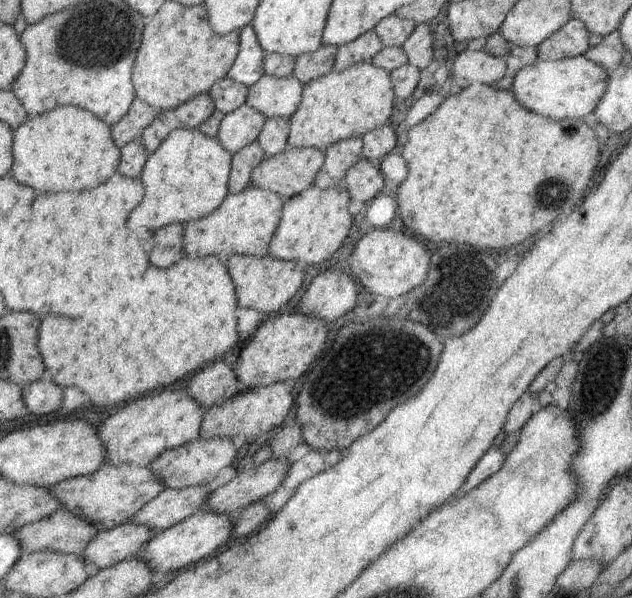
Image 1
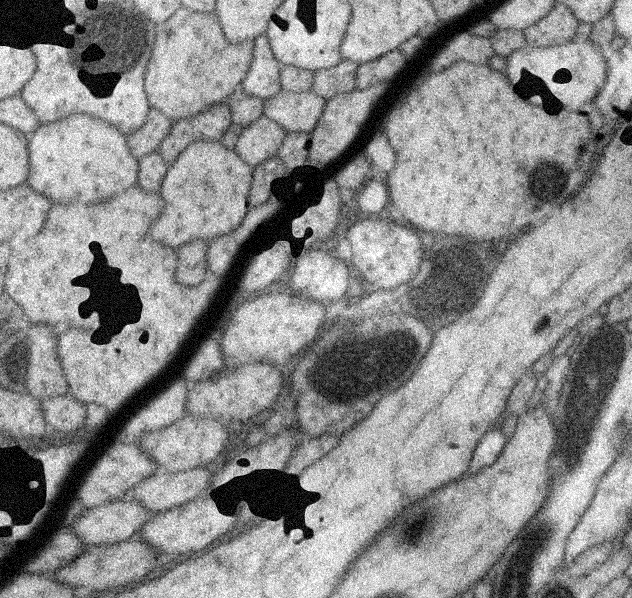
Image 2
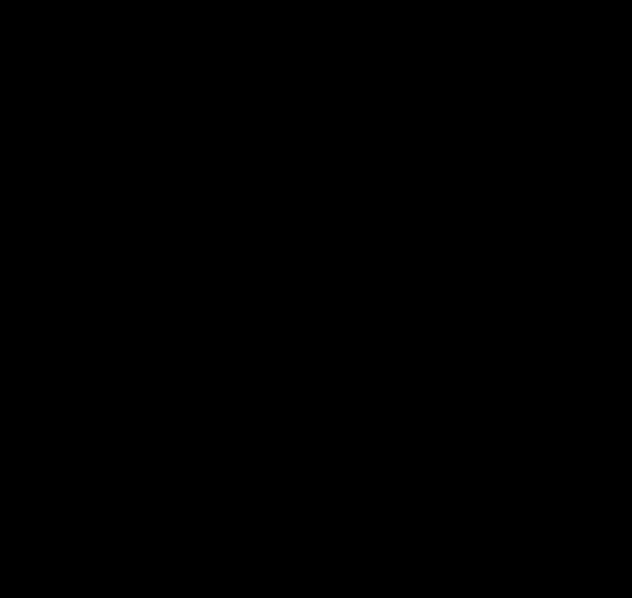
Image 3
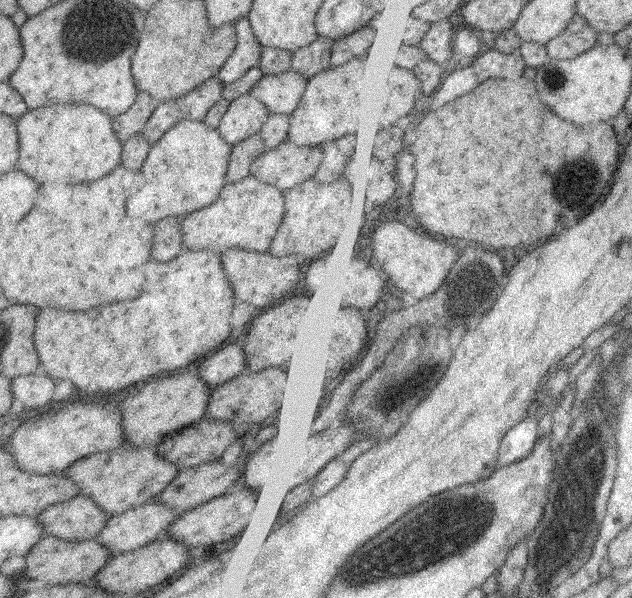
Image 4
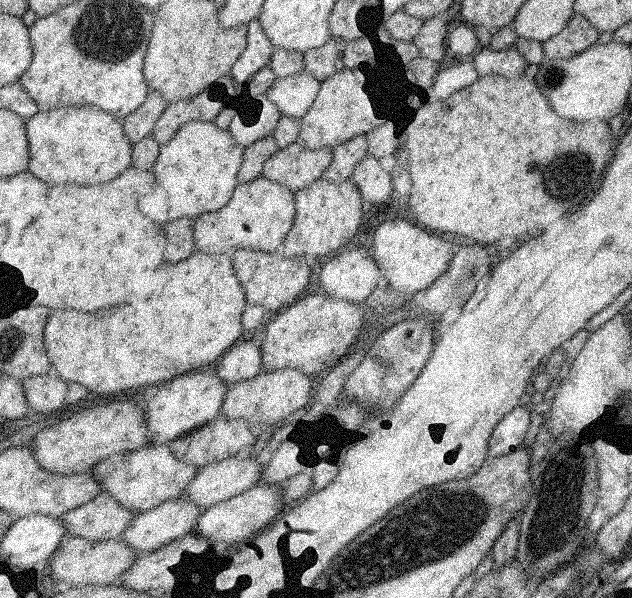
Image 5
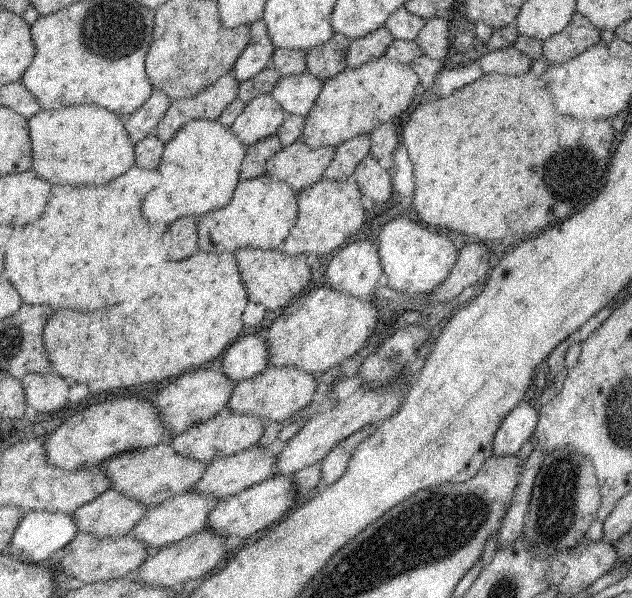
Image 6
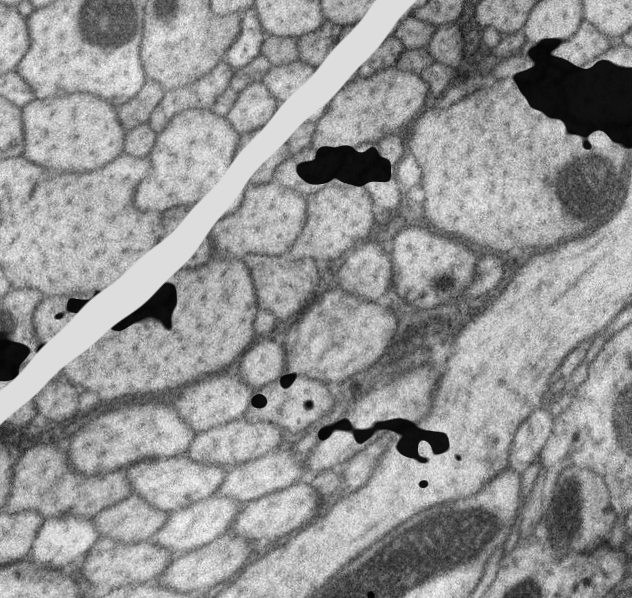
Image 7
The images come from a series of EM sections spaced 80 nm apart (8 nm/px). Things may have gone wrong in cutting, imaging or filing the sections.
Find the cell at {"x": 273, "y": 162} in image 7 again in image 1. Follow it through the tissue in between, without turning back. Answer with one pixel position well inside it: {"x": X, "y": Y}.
{"x": 243, "y": 161}

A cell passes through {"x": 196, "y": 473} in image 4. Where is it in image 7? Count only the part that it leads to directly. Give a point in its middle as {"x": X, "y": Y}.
{"x": 263, "y": 476}

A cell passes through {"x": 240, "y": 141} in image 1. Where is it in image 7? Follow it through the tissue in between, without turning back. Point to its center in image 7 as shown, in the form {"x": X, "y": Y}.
{"x": 254, "y": 108}

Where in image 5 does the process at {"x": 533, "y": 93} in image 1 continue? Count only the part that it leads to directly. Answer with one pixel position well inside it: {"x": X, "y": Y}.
{"x": 594, "y": 86}

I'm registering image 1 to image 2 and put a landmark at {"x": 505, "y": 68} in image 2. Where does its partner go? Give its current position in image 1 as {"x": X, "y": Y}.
{"x": 520, "y": 82}

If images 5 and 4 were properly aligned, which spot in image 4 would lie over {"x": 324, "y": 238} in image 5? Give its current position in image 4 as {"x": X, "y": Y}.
{"x": 317, "y": 236}

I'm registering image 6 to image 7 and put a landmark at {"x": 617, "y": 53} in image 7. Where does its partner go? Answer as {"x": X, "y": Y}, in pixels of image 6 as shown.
{"x": 609, "y": 45}

